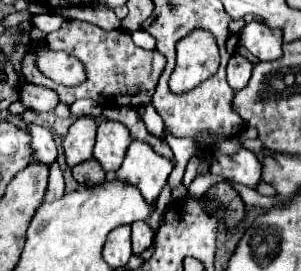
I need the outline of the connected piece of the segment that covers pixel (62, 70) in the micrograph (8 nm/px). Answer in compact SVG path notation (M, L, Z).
M29 45L37 54L36 68L42 70L50 80L66 86L78 86L86 80L84 64L64 51L50 50L47 45Z

